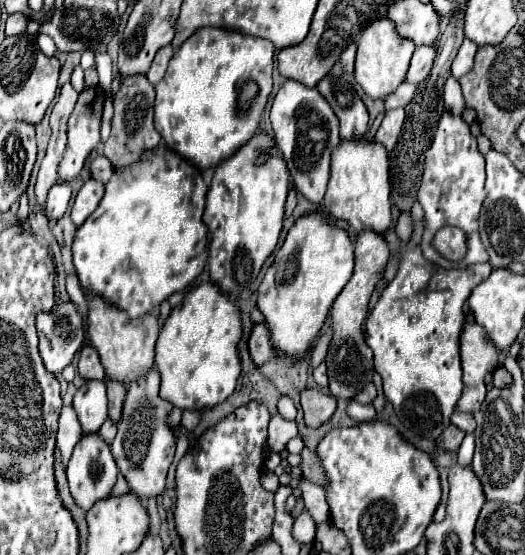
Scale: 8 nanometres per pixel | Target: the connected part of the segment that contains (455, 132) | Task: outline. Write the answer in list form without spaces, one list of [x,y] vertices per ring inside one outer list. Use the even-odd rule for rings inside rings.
[[[443,111],[437,125],[435,139],[431,147],[425,151],[425,171],[423,171],[423,179],[417,193],[417,199],[425,211],[425,231],[423,231],[421,247],[427,261],[443,269],[465,269],[477,263],[485,263],[489,259],[487,251],[483,251],[483,245],[479,241],[479,229],[477,229],[479,209],[485,199],[483,183],[485,183],[485,159],[477,151],[477,141],[471,135],[469,125],[461,117],[449,111]],[[445,225],[455,225],[463,229],[469,237],[469,251],[461,263],[451,263],[431,249],[433,233]]]

